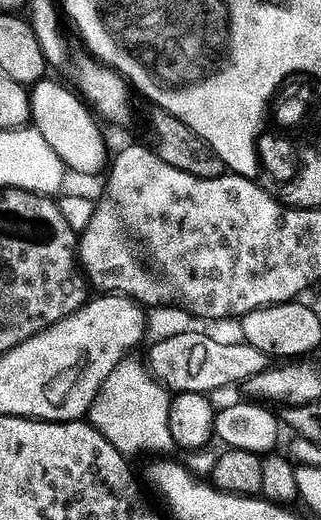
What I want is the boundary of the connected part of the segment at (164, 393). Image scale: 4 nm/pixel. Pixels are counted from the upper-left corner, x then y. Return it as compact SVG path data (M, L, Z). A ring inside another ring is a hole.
M125 358L106 378L106 382L100 388L99 396L92 403L90 422L105 436L110 446L114 446L124 456L135 458L135 456L144 456L147 452L168 454L170 453L168 451L173 451L174 448L170 434L170 410L172 409L170 392L152 376L143 359L132 359Z

